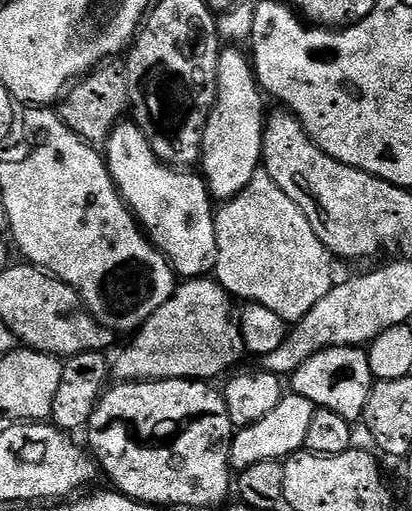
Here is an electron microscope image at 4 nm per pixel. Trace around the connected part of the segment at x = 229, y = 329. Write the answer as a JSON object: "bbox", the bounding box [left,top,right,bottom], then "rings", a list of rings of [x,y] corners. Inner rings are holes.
{"bbox":[110,279,236,382],"rings":[[[192,279],[181,284],[172,298],[146,323],[111,362],[110,373],[117,382],[169,381],[170,379],[213,379],[234,357],[236,335],[229,294],[212,279]]]}

